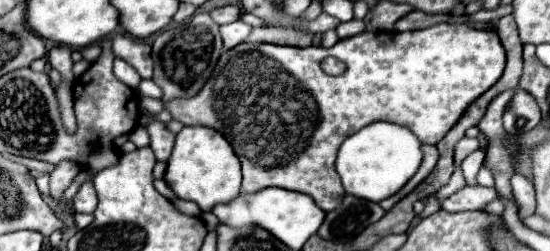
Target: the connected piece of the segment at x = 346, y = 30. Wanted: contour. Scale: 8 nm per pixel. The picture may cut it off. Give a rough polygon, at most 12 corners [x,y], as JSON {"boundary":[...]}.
{"boundary":[[362,20],[342,22],[336,32],[340,38],[366,30]]}

